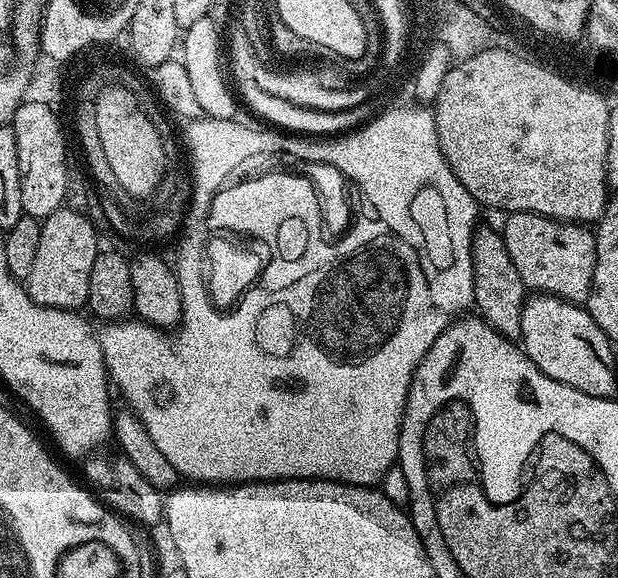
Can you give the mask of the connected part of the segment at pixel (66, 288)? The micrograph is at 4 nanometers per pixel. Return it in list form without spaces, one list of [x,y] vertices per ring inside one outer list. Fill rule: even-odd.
[[[63,207],[41,222],[40,244],[26,280],[34,302],[64,310],[81,308],[88,299],[90,271],[100,252],[96,231],[87,214]]]

